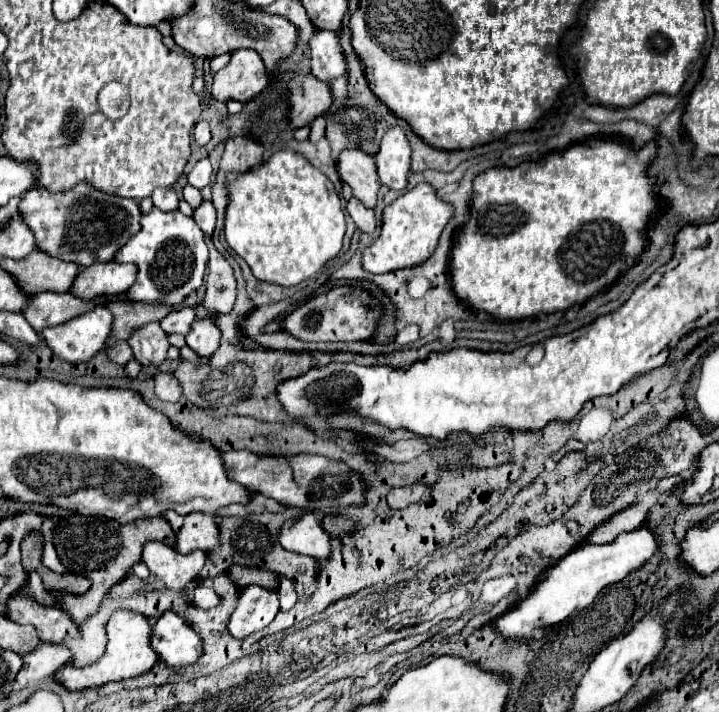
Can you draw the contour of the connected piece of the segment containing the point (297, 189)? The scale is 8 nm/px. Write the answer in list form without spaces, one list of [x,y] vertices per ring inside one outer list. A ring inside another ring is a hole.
[[[280,150],[268,162],[252,168],[246,174],[230,174],[228,190],[230,202],[226,208],[224,234],[230,248],[246,260],[258,280],[274,282],[280,286],[300,284],[302,280],[312,278],[328,260],[336,258],[342,250],[346,220],[340,206],[338,190],[302,154],[292,150]]]

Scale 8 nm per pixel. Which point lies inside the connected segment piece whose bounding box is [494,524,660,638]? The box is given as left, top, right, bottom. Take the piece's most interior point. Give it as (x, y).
(573, 583)

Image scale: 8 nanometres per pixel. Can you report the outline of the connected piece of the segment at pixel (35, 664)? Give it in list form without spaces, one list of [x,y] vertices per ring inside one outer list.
[[[42,644],[42,648],[36,648],[34,652],[22,656],[24,664],[16,676],[16,682],[20,686],[26,686],[30,682],[40,682],[46,678],[54,678],[54,674],[72,662],[72,652],[62,644]]]

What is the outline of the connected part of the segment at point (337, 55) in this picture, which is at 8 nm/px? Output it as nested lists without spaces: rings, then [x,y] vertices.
[[[316,30],[310,40],[312,74],[322,82],[332,82],[346,74],[346,56],[336,32]]]

